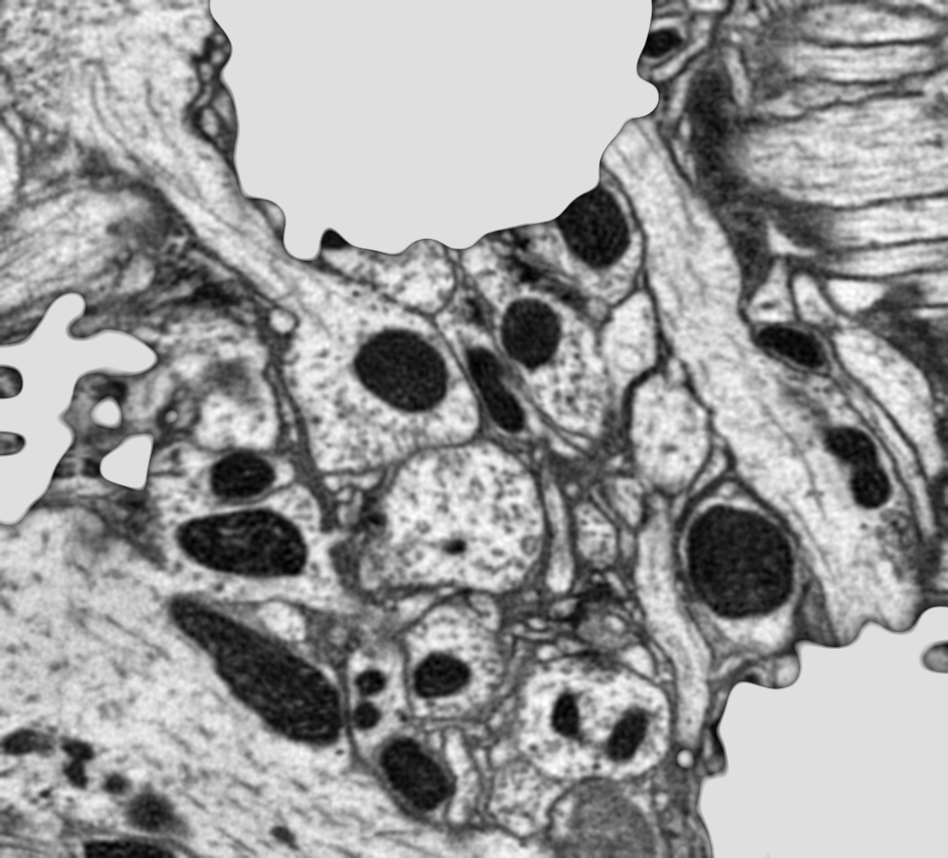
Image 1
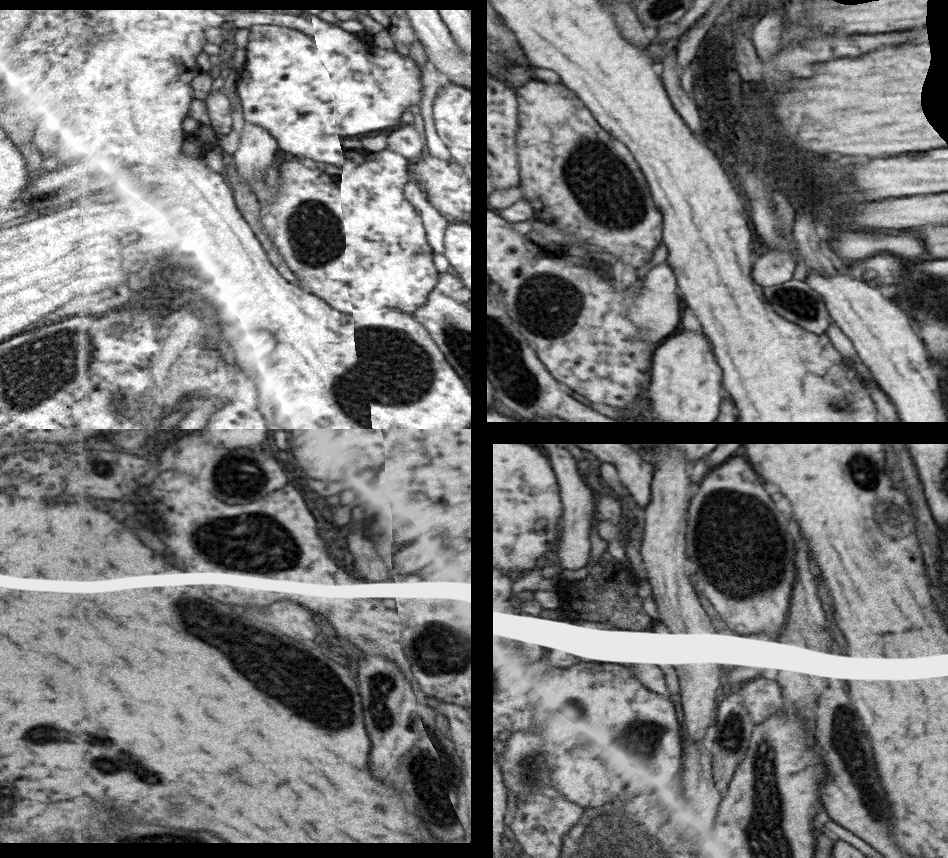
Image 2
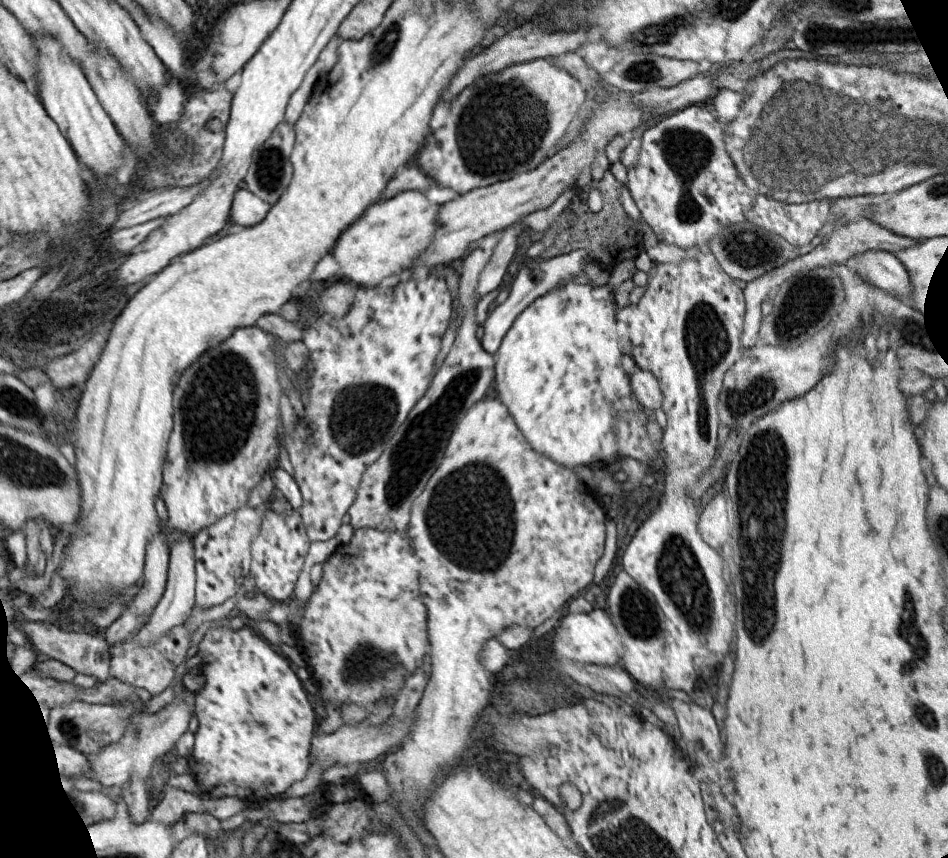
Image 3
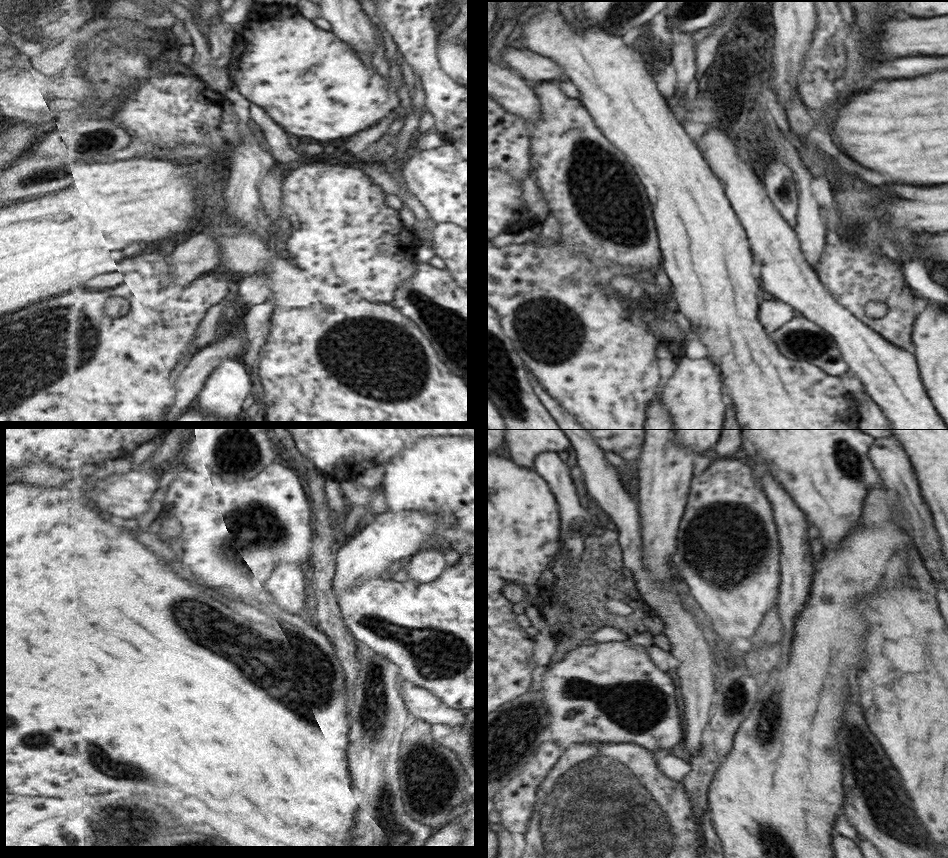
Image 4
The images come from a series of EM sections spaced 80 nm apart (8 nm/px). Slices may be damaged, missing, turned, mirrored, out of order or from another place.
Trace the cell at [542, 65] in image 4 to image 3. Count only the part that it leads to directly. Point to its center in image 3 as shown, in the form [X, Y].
[155, 572]

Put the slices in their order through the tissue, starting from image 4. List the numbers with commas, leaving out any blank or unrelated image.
4, 3, 2, 1

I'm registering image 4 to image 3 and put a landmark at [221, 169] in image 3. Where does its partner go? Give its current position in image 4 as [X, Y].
[823, 303]

